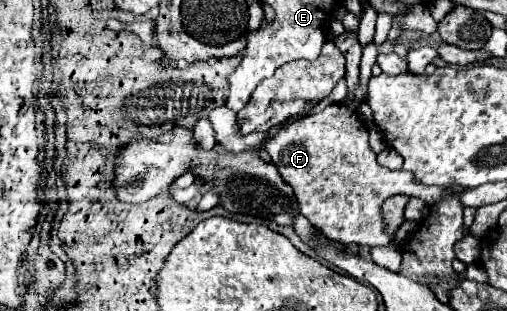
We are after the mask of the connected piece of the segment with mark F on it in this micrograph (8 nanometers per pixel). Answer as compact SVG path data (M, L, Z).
M333 104L325 108L323 114L307 116L307 120L295 120L281 128L275 136L269 136L267 132L243 136L237 128L239 124L235 120L235 112L227 106L215 108L209 114L209 120L215 128L221 150L243 152L263 148L271 156L271 162L277 166L281 178L293 188L293 194L299 202L299 212L333 240L347 244L353 242L359 246L387 246L391 240L383 230L381 204L389 196L407 194L417 196L427 204L435 204L437 198L445 194L445 188L423 186L415 182L408 171L402 169L393 172L381 168L369 148L367 128L359 122L357 112L345 104Z

